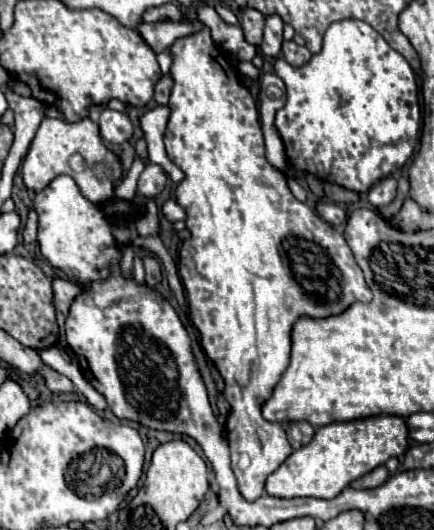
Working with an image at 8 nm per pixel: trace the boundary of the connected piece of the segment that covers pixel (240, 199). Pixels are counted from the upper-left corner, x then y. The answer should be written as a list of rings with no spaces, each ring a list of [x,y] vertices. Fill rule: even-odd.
[[[204,26],[200,34],[176,40],[170,52],[174,56],[170,68],[174,86],[164,146],[168,158],[186,174],[186,180],[176,188],[176,202],[186,210],[186,226],[192,234],[190,244],[184,244],[180,250],[178,276],[186,292],[190,318],[200,330],[202,346],[226,384],[224,394],[230,402],[226,436],[238,492],[246,502],[254,502],[264,494],[266,476],[292,454],[284,426],[280,422],[268,422],[262,416],[262,404],[270,398],[274,386],[288,368],[294,322],[302,316],[328,318],[342,314],[354,302],[370,302],[372,290],[366,286],[362,270],[344,236],[324,222],[308,204],[296,200],[286,186],[284,174],[268,164],[254,98],[240,84],[238,72],[210,38],[210,30]]]

